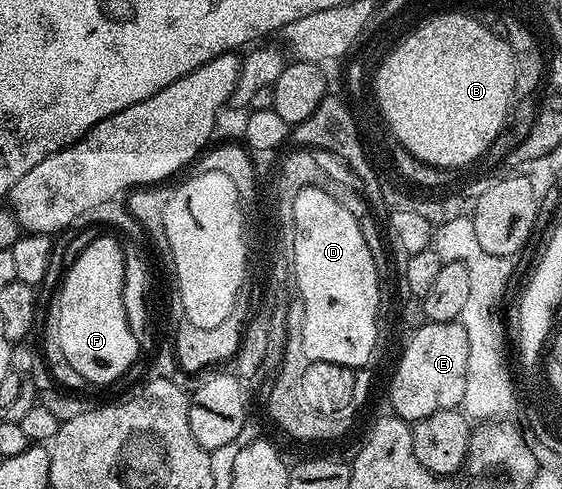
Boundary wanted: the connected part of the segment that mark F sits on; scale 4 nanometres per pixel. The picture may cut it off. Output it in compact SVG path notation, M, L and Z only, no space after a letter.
M97 237L87 242L81 254L70 263L61 281L61 290L57 293L57 314L53 317L52 336L59 351L63 351L63 359L67 359L69 366L85 383L90 381L93 385L109 385L119 380L139 356L139 348L124 311L124 255L122 242L117 242L113 237Z

